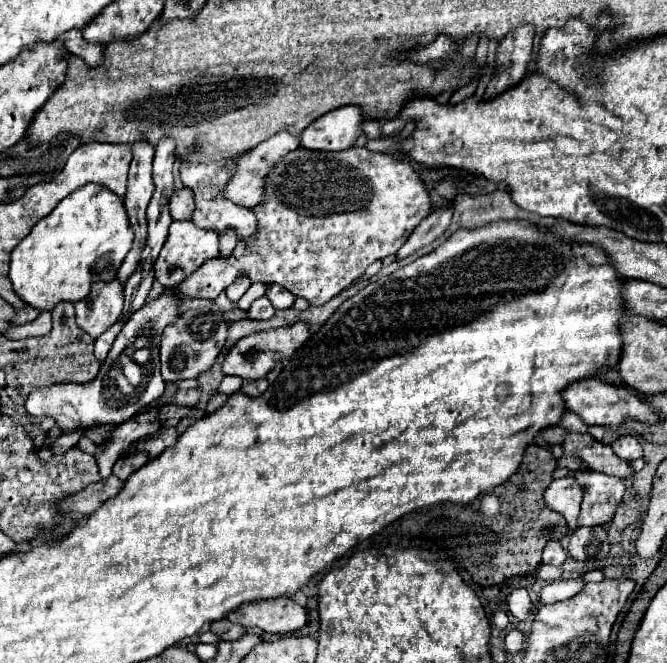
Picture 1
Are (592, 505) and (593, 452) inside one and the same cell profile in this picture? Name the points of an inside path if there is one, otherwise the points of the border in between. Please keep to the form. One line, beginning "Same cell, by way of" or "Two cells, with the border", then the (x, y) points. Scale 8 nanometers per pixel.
Two cells, with the border (583, 464), (586, 464), (590, 469), (593, 469), (594, 471), (599, 471), (600, 473), (605, 473), (606, 475), (618, 476), (623, 479)

